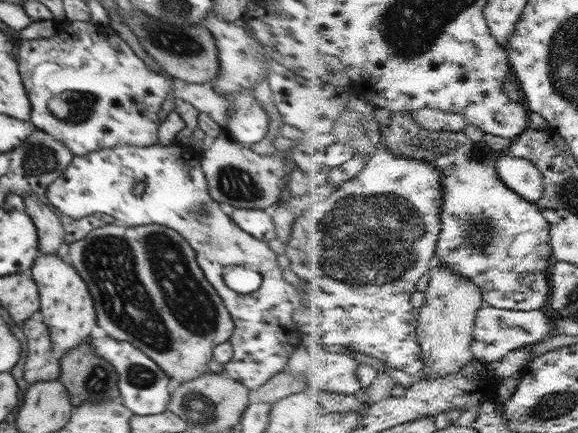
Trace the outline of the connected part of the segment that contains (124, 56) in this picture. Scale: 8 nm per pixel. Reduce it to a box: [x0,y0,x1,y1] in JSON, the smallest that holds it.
[17,21,232,156]

